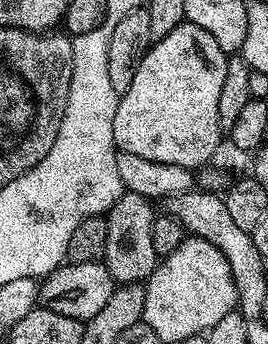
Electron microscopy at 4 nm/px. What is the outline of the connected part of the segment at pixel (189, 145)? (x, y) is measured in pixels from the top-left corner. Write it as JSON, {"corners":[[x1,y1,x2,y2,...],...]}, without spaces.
{"corners":[[188,22,177,26,177,30,173,30,173,34,154,41,151,49,145,54,141,66,137,66,137,75,134,76,129,90,125,90,120,95,117,114,113,118,113,138,115,139,116,149,120,152,138,154,140,158,149,158,152,162,169,162,173,166,185,166,192,170,202,169,204,165,210,161,207,159,219,148,221,129,219,127,219,115,217,114,217,101,221,98,221,85,225,83,225,66,227,65,228,59,228,53,223,52,222,48,218,46,218,42,216,42,209,33,203,30,201,26]]}

